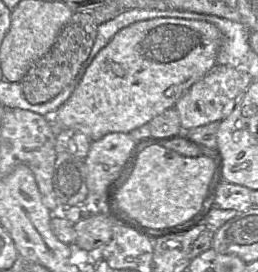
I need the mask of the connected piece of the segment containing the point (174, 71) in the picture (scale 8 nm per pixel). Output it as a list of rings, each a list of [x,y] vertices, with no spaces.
[[[154,18],[119,30],[95,56],[71,96],[51,117],[56,128],[75,128],[97,141],[108,133],[130,133],[173,108],[180,97],[217,64],[221,32],[212,23]]]

